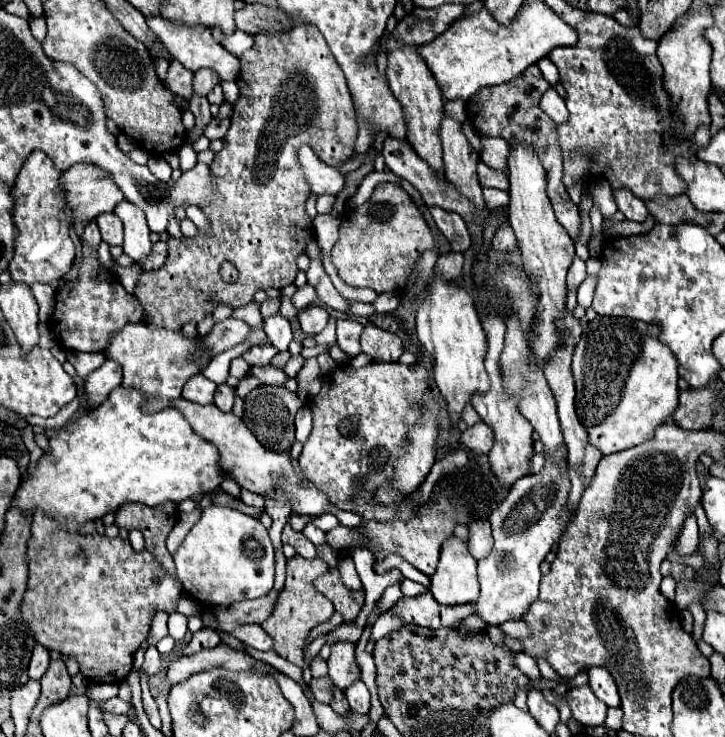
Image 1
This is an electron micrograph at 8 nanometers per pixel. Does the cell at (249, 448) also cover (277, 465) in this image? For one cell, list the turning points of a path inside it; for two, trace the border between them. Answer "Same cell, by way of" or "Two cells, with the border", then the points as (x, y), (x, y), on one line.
Same cell, by way of (262, 461)

